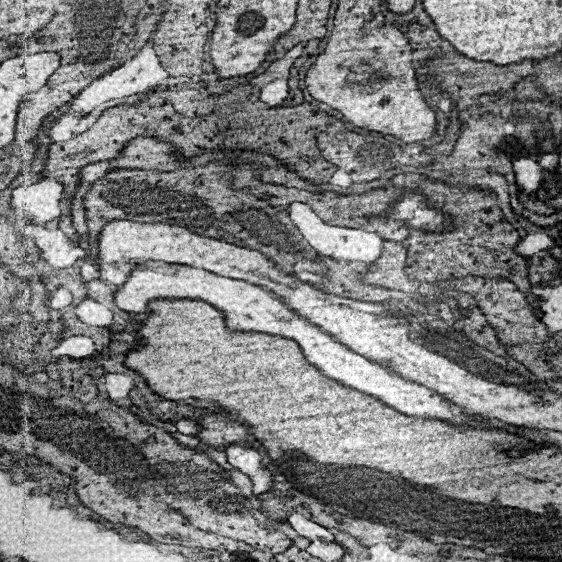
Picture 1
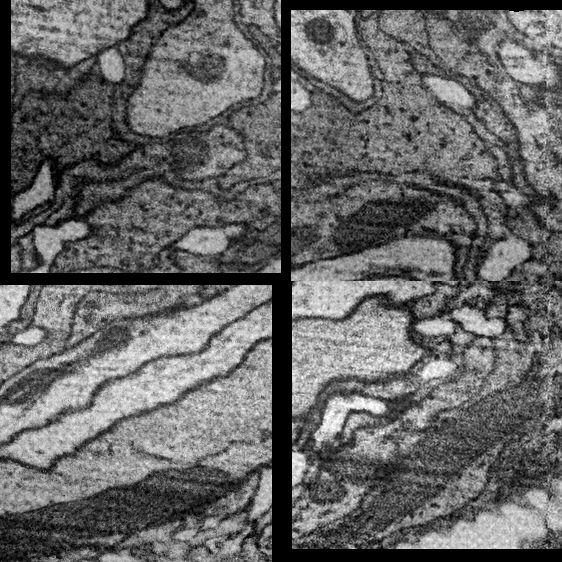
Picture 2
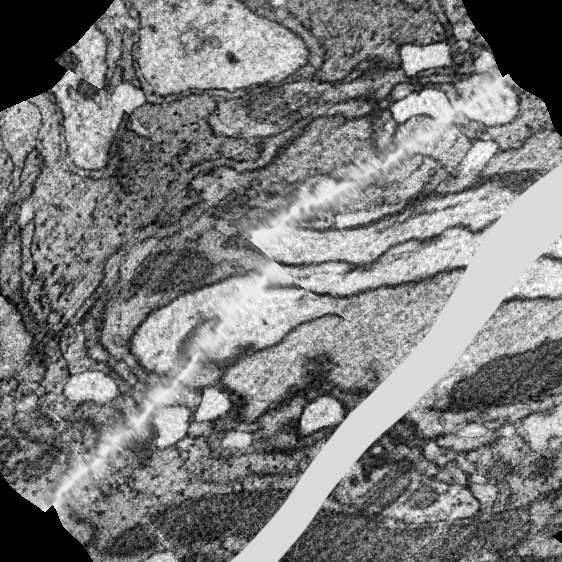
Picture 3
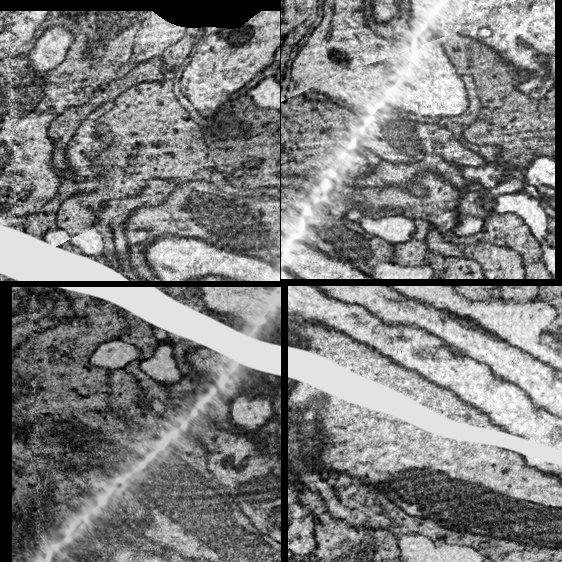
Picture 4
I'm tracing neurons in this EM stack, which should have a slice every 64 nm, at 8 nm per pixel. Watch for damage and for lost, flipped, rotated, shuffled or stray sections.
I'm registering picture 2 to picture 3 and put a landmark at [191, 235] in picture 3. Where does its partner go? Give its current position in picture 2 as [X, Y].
[325, 212]

